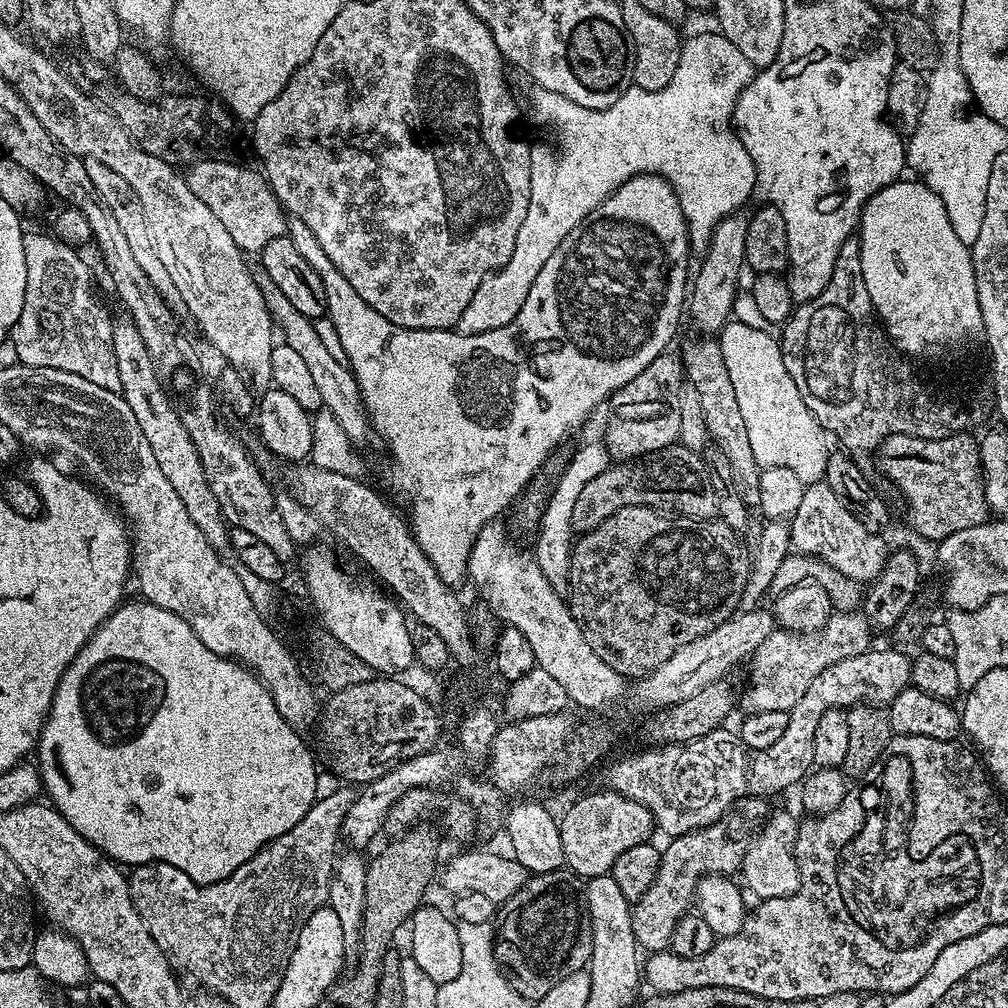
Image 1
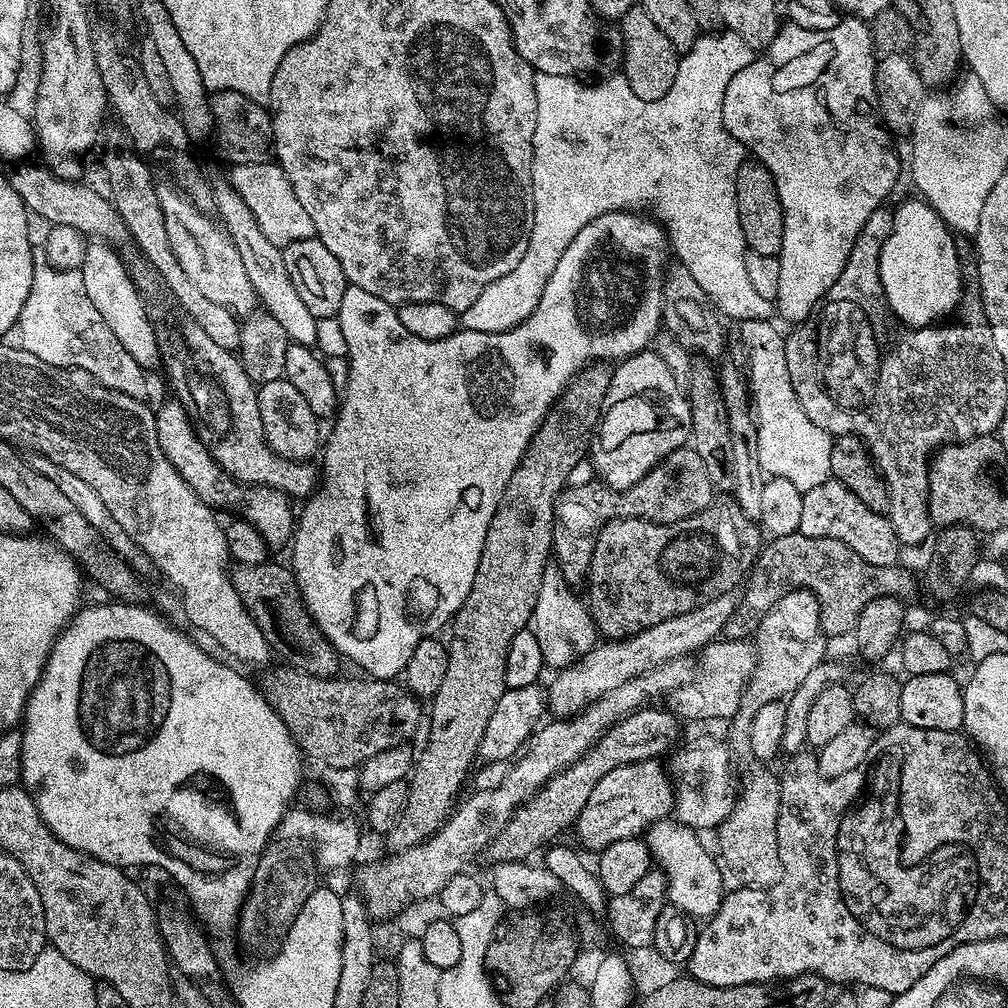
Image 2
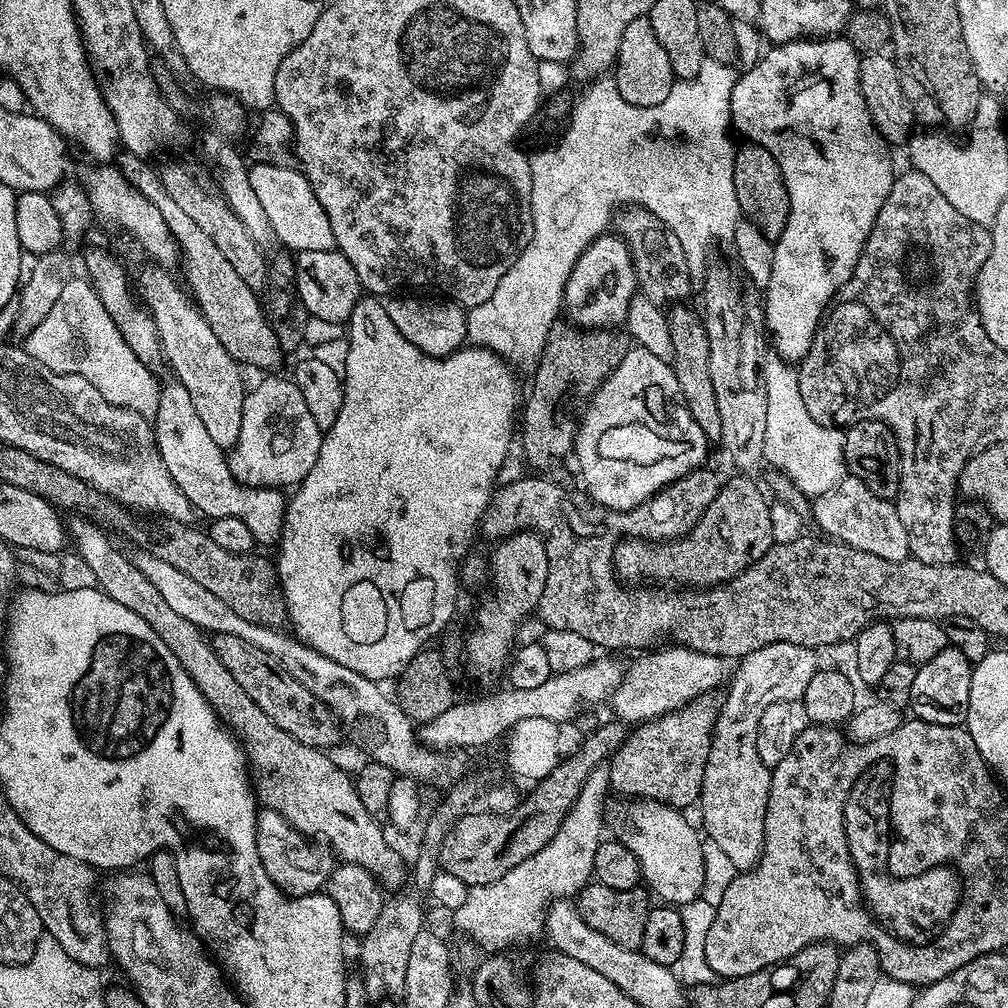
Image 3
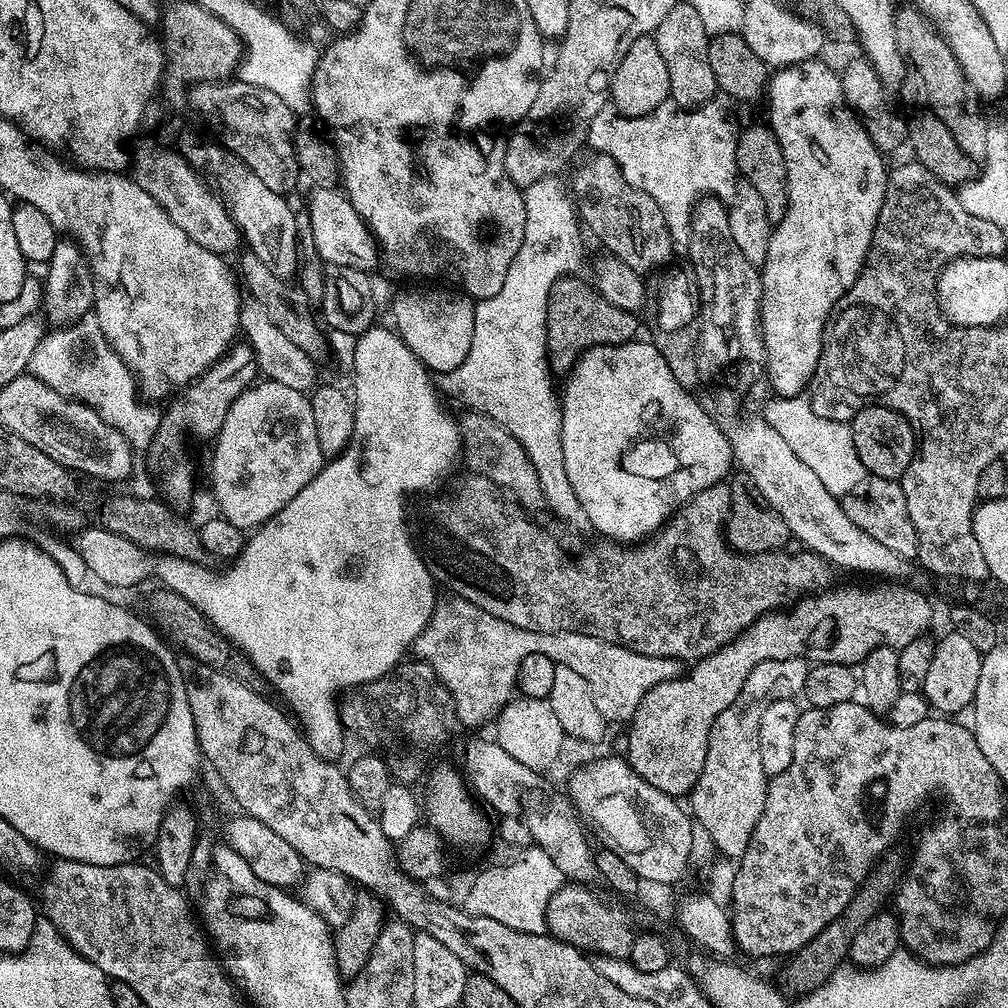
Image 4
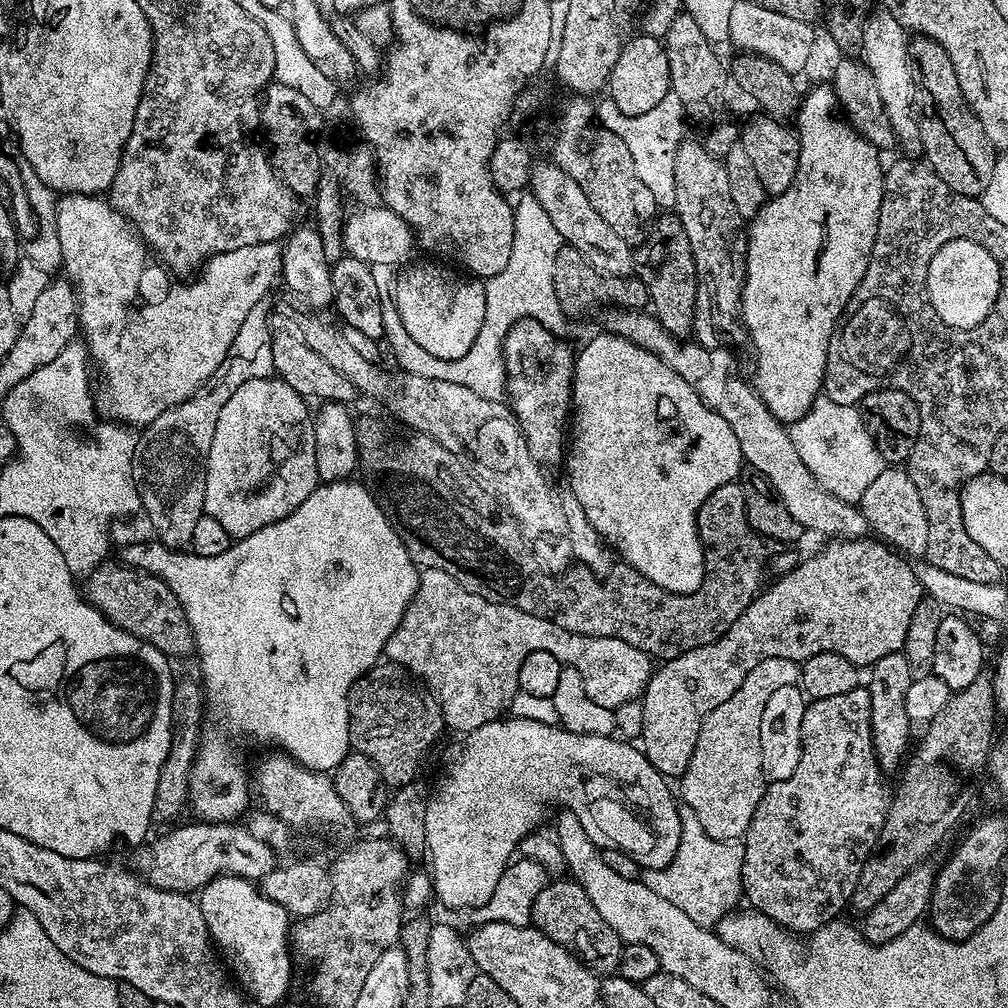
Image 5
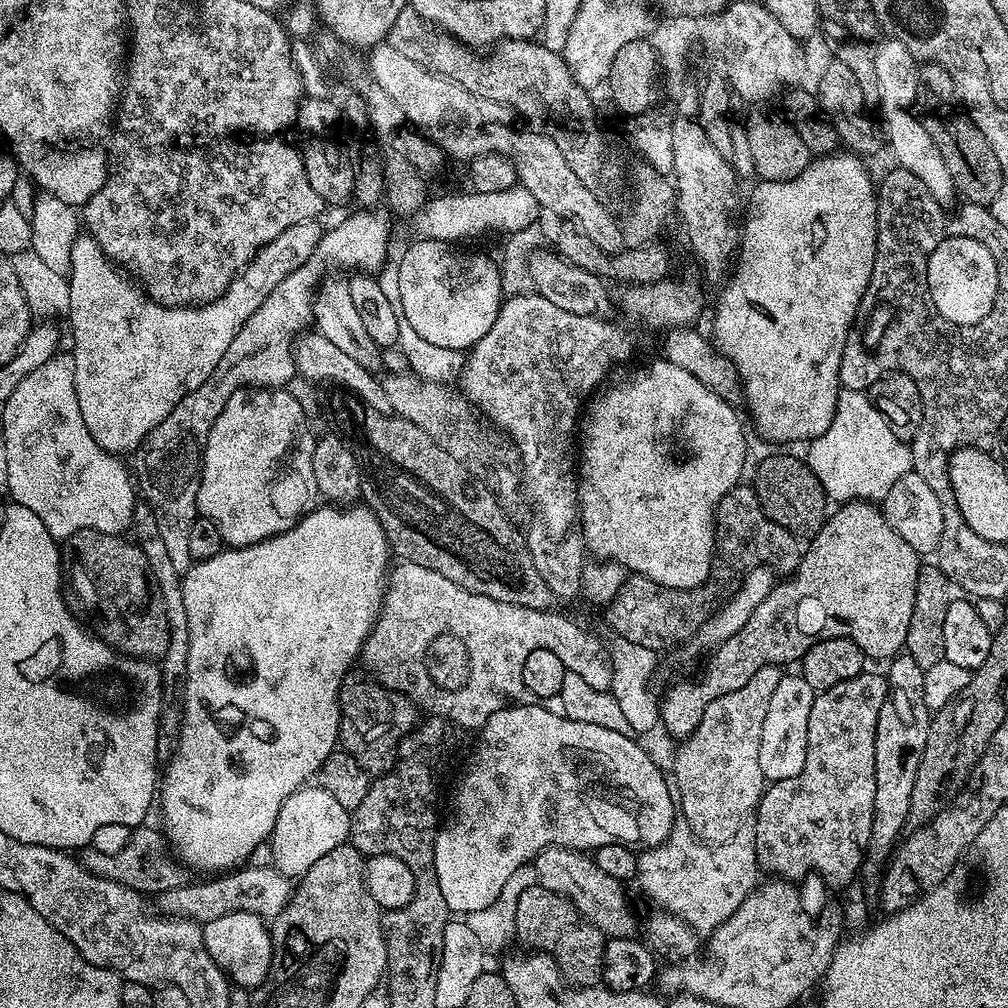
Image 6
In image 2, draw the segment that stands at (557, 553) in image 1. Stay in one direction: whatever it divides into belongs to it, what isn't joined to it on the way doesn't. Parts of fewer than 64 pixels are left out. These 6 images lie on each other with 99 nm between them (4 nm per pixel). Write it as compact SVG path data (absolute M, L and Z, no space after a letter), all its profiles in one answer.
M548 563L542 574L542 586L538 590L538 602L532 611L531 627L538 638L538 646L542 646L542 658L549 669L565 669L577 659L578 654L590 651L598 643L596 624L588 613L585 601L576 597L577 589L569 585L568 579L555 563Z

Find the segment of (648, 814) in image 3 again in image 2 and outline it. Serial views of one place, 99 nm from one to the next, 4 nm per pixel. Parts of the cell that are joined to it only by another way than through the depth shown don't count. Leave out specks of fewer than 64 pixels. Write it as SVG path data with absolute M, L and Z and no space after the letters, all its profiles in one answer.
M675 818L658 821L646 833L653 861L658 865L659 871L668 877L667 903L673 908L680 908L687 916L710 918L720 909L720 903L726 895L725 873L717 857L713 853L712 857L707 846L696 836L699 836L697 829L688 828Z

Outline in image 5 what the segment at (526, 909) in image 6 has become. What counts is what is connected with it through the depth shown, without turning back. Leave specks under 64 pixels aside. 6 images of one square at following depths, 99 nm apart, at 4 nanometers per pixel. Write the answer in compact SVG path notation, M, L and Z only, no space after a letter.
M556 878L545 884L544 889L534 898L532 906L531 927L536 928L563 948L574 950L575 955L593 970L603 970L612 974L620 967L622 941L610 926L594 910L590 898L580 884L572 878Z

